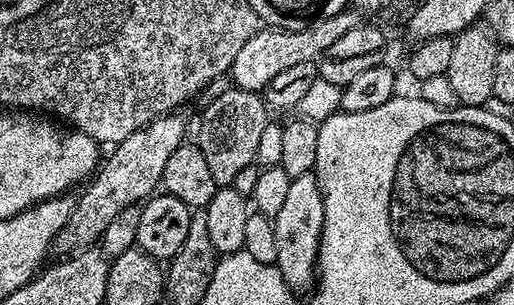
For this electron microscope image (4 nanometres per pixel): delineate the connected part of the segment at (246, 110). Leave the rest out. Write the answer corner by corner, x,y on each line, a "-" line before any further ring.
228,89
206,104
195,137
195,143
207,160
208,171
211,172
217,188
232,187
235,175
242,168
257,162
259,139
262,137
264,126
271,122
270,111
260,93
252,90

